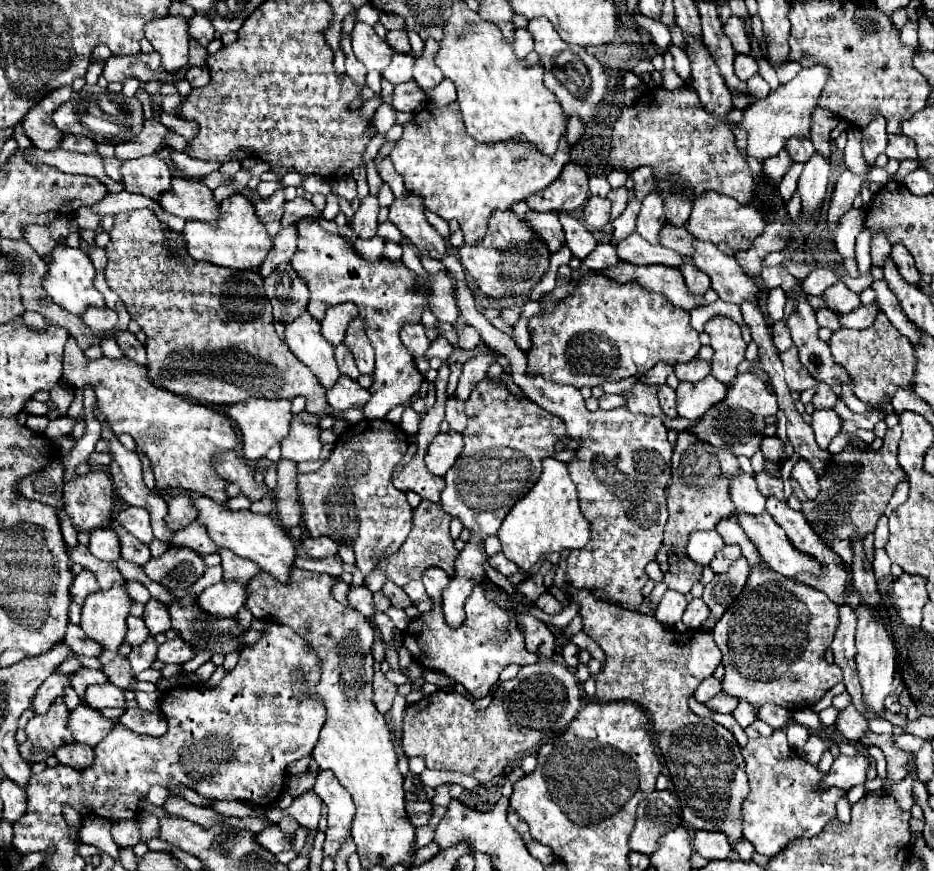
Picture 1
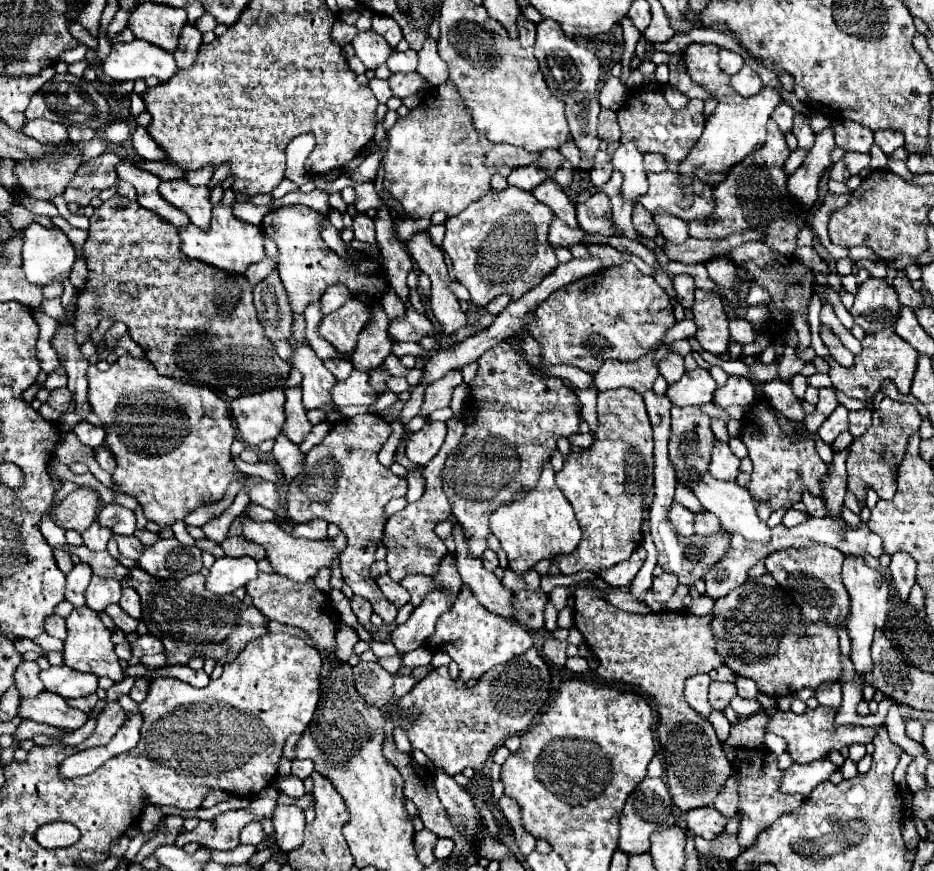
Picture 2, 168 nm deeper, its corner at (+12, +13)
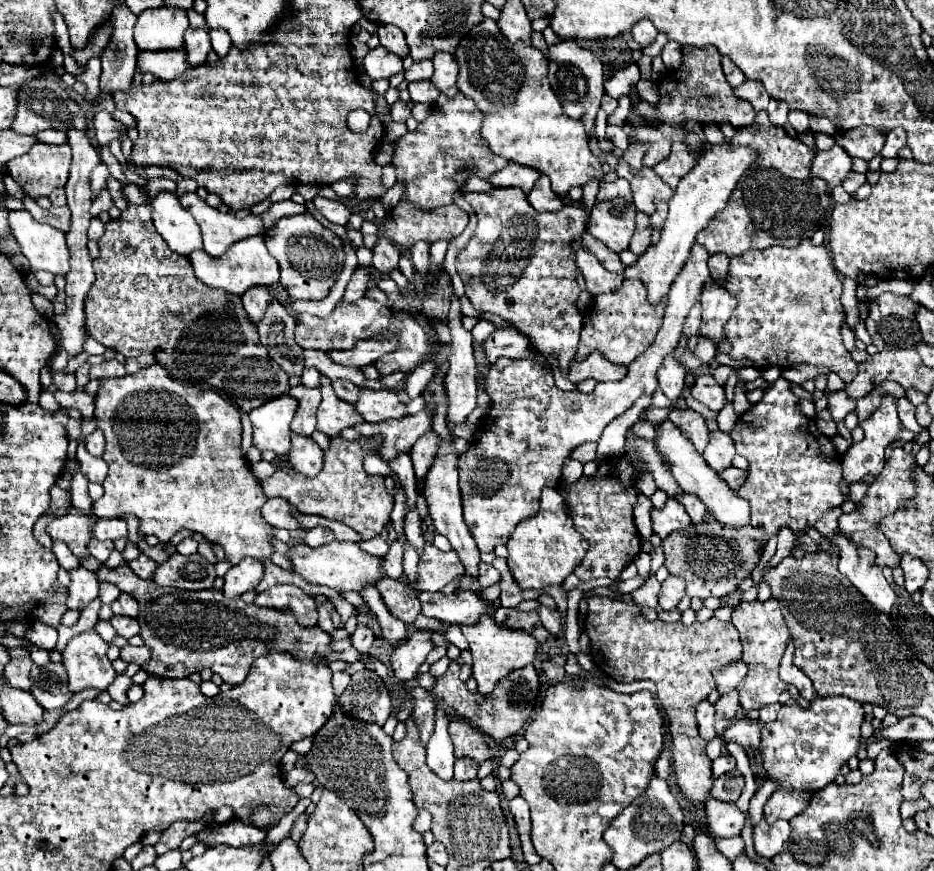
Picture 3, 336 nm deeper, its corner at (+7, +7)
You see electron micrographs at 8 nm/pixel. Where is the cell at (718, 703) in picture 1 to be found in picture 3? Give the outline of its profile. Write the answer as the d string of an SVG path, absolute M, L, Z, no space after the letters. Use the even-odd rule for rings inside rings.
M737 691L721 695L719 701L715 703L715 711L717 711L719 719L733 719L737 715L737 709L739 709L739 695L737 695Z

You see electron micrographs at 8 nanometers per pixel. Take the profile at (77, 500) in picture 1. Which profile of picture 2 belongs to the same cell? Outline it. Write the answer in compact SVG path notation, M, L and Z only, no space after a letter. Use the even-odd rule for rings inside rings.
M78 487L72 495L68 495L62 503L54 507L50 519L62 529L74 529L82 533L92 521L96 521L98 507L98 493L90 487Z

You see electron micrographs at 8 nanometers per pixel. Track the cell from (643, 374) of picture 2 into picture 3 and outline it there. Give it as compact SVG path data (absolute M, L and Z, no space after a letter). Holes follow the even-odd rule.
M591 351L589 357L583 361L573 361L569 365L569 381L573 385L585 381L585 379L595 379L595 381L621 381L627 375L627 367L615 365L607 361L599 351Z

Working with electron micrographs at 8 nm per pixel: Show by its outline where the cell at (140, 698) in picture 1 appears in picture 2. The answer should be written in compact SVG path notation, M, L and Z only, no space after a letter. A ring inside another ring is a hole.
M88 605L74 609L68 617L68 639L64 641L64 661L68 667L76 669L76 671L86 671L86 673L94 673L98 677L110 677L112 681L122 681L124 679L124 669L120 667L118 655L114 651L114 643L112 643L112 631L104 627L100 613L90 609Z

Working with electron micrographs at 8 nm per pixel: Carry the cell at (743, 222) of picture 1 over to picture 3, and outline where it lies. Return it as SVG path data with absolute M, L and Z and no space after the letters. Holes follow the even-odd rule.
M621 159L617 175L629 181L631 193L633 193L633 203L637 205L639 211L643 211L647 215L653 213L653 199L665 199L667 201L669 197L673 197L673 191L669 191L669 187L661 181L661 177L657 177L657 173L649 167L643 167L639 173L635 173Z

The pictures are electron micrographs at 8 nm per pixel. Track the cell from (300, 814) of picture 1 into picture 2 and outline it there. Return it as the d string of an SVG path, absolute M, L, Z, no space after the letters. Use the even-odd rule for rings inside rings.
M296 803L292 805L278 805L274 809L272 817L274 829L276 829L276 843L282 851L292 851L300 847L302 835L304 835L304 811Z

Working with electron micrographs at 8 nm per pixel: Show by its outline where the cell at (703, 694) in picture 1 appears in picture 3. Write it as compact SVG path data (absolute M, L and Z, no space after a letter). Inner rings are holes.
M701 701L701 705L697 705L697 725L699 725L699 735L705 741L711 741L717 733L713 729L715 725L715 709L709 701Z

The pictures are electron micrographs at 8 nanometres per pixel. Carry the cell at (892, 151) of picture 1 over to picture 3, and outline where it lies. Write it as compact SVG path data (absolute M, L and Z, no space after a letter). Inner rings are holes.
M895 127L887 133L887 141L885 141L885 147L881 149L881 157L897 157L897 151L907 143L907 135L905 135L905 129L901 127Z

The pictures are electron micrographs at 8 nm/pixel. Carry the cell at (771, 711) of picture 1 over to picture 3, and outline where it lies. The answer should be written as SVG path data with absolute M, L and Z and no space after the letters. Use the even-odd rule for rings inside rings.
M737 659L735 663L727 665L727 667L721 667L717 673L715 673L715 683L717 683L717 691L719 693L727 693L731 689L735 689L743 677L747 675L747 665Z

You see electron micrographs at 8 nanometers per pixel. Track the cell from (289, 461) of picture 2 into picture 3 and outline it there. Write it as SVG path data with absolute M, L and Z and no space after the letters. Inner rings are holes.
M293 433L291 435L289 463L293 465L293 469L297 473L303 473L307 477L315 477L323 465L323 451L311 437Z

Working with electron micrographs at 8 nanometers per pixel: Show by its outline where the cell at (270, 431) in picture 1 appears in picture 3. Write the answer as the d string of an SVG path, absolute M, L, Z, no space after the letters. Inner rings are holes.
M289 395L275 397L265 405L249 413L253 423L253 443L261 451L275 451L277 455L287 455L291 449L291 421L297 411L297 399Z

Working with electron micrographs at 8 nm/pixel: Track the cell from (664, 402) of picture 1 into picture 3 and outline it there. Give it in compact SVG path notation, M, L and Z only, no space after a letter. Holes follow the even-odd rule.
M779 377L771 387L765 389L765 397L751 405L749 411L745 411L731 431L731 437L735 441L737 453L743 455L749 461L747 467L747 479L741 485L741 489L735 491L741 499L747 499L751 505L751 519L745 527L727 527L719 523L711 513L707 513L705 521L697 527L691 525L687 529L679 529L677 533L671 533L663 541L665 551L665 567L671 575L679 575L687 581L687 595L693 599L707 599L707 597L725 597L739 589L743 579L751 575L755 565L759 563L757 551L761 553L767 545L767 539L779 533L779 529L789 527L795 535L805 533L807 527L813 527L815 521L827 513L833 507L839 507L845 497L841 493L841 455L837 453L833 441L825 437L817 425L815 419L809 419L799 409L799 397L791 391L791 383Z

